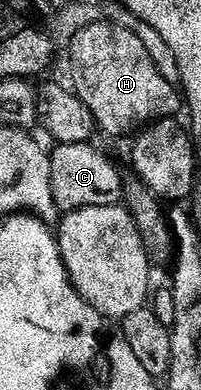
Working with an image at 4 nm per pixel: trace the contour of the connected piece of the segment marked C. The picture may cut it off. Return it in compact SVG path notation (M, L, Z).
M72 143L71 145L58 145L50 153L50 182L54 202L58 204L63 214L74 213L84 207L108 207L117 205L124 197L124 177L118 174L118 169L98 149L93 149L90 143Z

